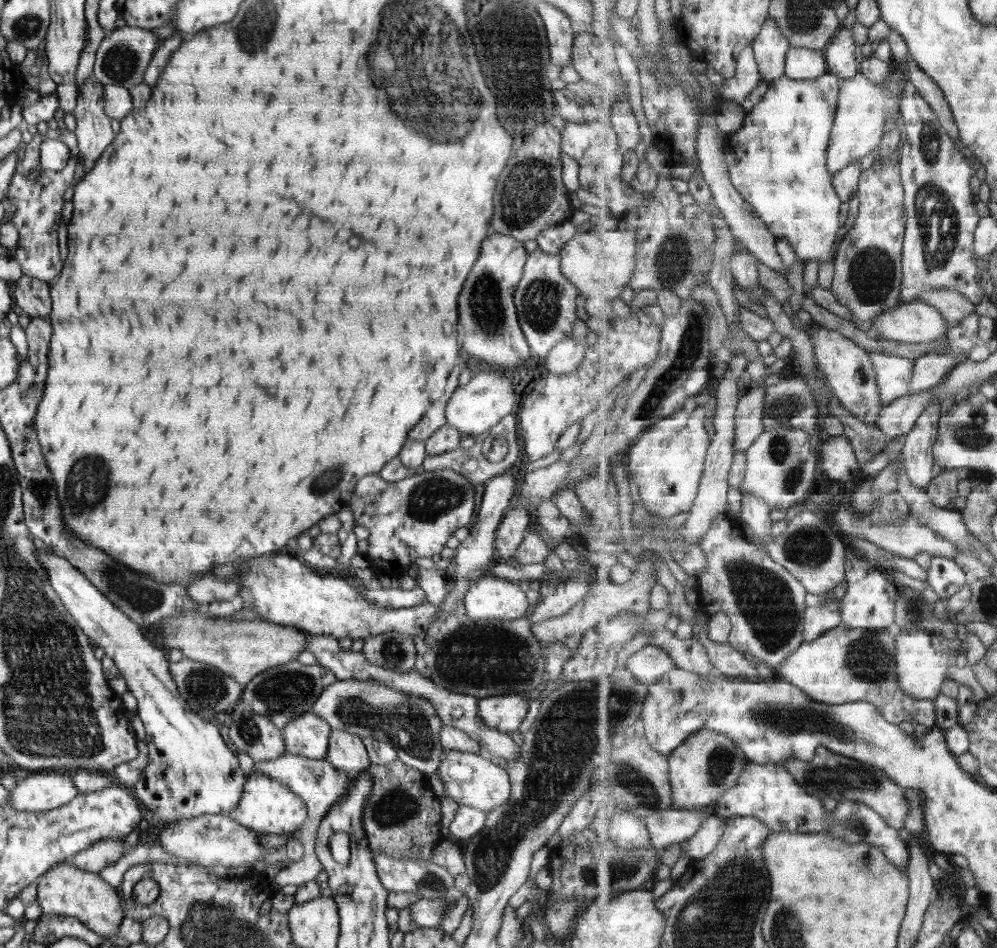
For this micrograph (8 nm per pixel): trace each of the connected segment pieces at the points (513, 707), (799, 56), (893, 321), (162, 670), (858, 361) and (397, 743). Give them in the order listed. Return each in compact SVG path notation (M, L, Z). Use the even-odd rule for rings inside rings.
M526 692L490 696L479 700L479 717L484 724L509 735L518 730L518 726L528 714L528 709Z
M793 46L788 55L787 75L795 79L819 79L831 72L825 50Z
M924 300L904 303L882 313L875 320L874 333L904 343L925 343L948 334L947 316Z
M37 549L37 557L43 564L49 583L60 597L66 611L78 624L80 630L88 636L95 645L104 649L104 653L114 661L123 680L128 685L128 691L136 697L137 714L145 726L145 743L148 745L148 766L140 773L140 779L132 788L133 795L142 806L156 818L156 821L170 824L177 820L198 818L202 815L230 815L236 810L242 798L244 785L248 774L240 768L237 753L232 752L222 739L214 722L198 716L178 692L175 681L169 670L168 652L155 645L148 636L146 629L141 628L125 616L108 597L100 592L77 568L66 559L56 556L51 551L42 553Z
M812 327L813 340L817 344L817 357L821 368L829 375L829 384L834 388L844 404L864 422L879 423L880 415L886 408L880 392L879 372L871 352L859 342L852 340L846 333L830 327Z
M337 680L320 694L310 712L327 722L332 731L346 730L392 744L401 761L425 776L437 772L442 762L440 729L444 724L435 706L422 697L408 696L374 681Z

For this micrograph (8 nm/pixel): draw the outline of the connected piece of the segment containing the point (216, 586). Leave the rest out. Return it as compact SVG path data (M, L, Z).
M214 575L186 584L186 594L201 607L207 607L214 601L234 600L234 597L239 596L240 589L239 580L225 582Z

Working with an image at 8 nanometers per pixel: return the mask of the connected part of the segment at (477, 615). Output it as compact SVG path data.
M489 573L477 577L465 594L463 601L466 606L465 616L474 623L480 620L503 622L504 620L521 619L527 617L533 607L528 592L522 591L518 582L514 583Z

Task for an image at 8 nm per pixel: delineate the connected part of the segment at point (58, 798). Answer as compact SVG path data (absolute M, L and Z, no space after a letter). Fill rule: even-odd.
M63 770L30 772L10 792L11 799L8 805L17 812L33 813L65 806L78 793L70 772Z

